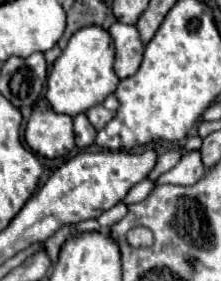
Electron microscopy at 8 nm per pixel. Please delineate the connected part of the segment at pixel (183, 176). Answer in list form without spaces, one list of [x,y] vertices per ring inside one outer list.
[[[193,150],[193,152],[185,154],[175,168],[161,174],[155,180],[155,186],[161,186],[161,184],[195,184],[199,178],[203,178],[203,174],[205,174],[205,168],[201,164],[201,156],[197,150]]]

